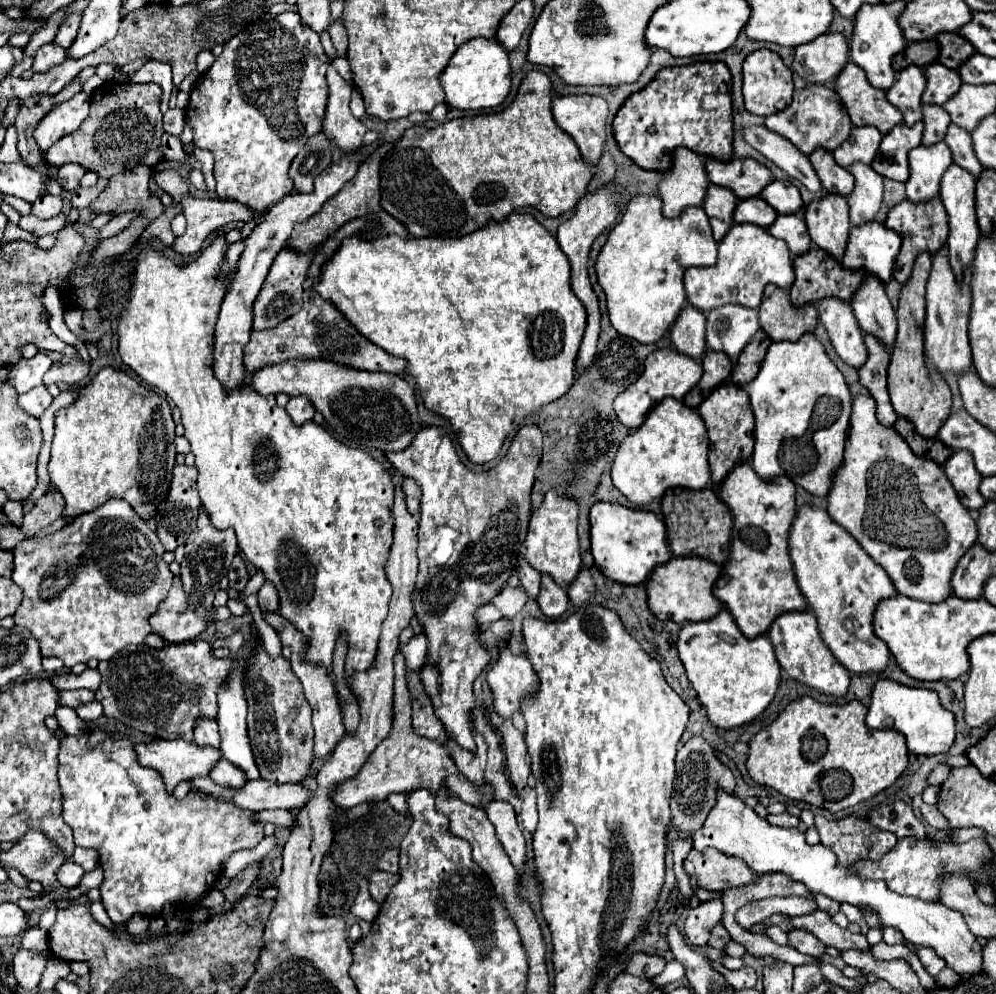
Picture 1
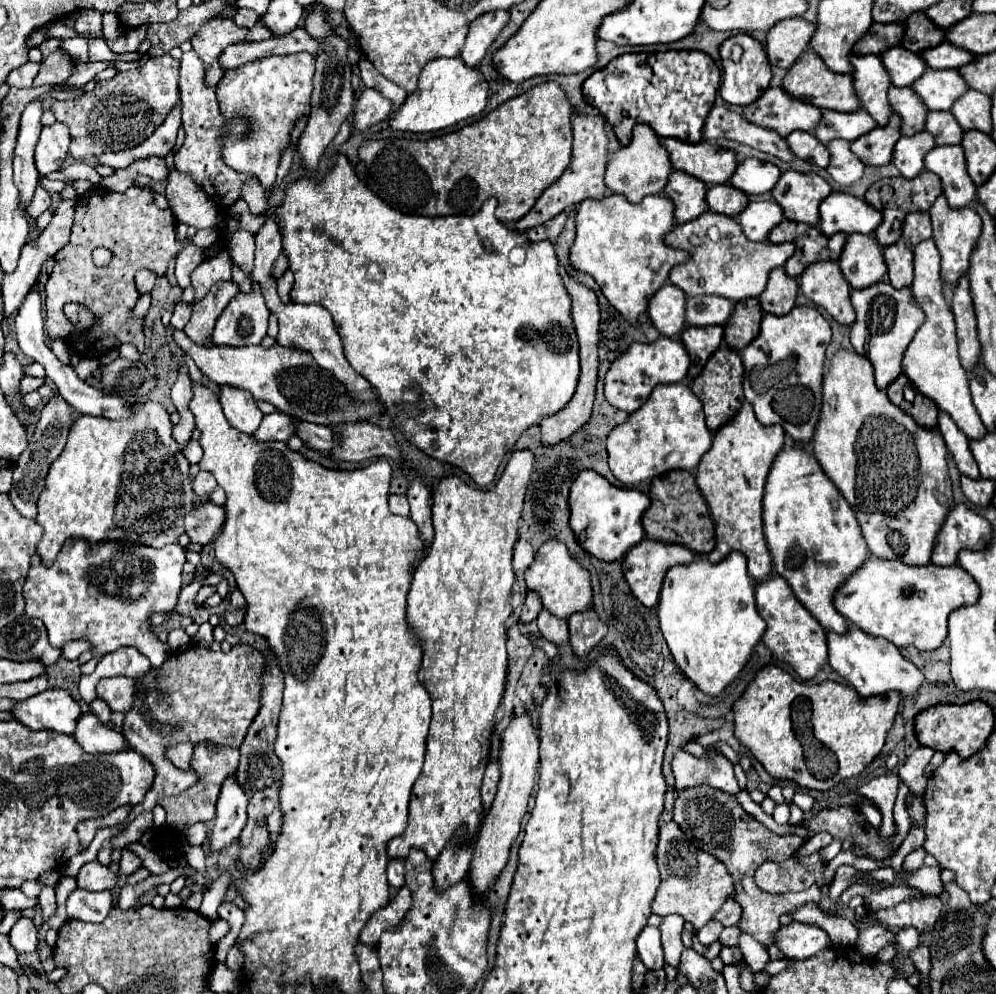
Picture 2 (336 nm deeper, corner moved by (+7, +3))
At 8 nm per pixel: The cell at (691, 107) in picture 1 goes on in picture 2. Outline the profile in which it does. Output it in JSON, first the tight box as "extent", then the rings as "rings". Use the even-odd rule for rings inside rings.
{"extent":[583,51,719,147],"rings":[[[701,51],[627,53],[613,59],[605,69],[595,71],[583,83],[583,95],[605,115],[623,147],[631,143],[631,131],[639,123],[649,125],[659,137],[699,143],[719,81],[719,67]]]}

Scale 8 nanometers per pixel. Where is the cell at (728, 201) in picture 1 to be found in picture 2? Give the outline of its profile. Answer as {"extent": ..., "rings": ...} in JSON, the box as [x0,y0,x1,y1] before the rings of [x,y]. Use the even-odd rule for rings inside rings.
{"extent":[665,171,709,225],"rings":[[[673,171],[665,195],[675,203],[675,221],[679,225],[693,221],[709,209],[705,201],[707,185],[703,185],[699,179],[693,179],[685,171]]]}

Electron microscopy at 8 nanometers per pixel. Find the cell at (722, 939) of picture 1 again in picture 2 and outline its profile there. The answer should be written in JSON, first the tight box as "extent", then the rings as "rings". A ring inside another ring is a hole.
{"extent":[721,947,743,965],"rings":[[[723,947],[723,949],[721,949],[721,959],[723,959],[725,965],[737,963],[741,957],[743,957],[743,955],[741,955],[739,947]]]}

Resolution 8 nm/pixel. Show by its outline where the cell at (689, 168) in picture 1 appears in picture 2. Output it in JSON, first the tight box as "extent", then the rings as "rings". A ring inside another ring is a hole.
{"extent":[605,125,673,203],"rings":[[[639,125],[633,131],[633,139],[627,147],[621,147],[617,153],[609,157],[607,173],[605,173],[605,185],[613,193],[625,195],[631,203],[639,203],[647,195],[659,195],[665,191],[669,177],[673,173],[673,165],[669,159],[667,149],[663,149],[661,139],[651,131],[647,125]]]}

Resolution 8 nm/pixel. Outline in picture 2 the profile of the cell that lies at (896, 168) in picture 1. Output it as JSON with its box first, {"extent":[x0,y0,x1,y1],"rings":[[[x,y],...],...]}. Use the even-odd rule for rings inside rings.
{"extent":[851,113,901,167],"rings":[[[893,113],[885,127],[875,127],[867,135],[851,143],[851,151],[865,163],[873,167],[889,165],[893,159],[893,147],[901,137],[901,117]]]}

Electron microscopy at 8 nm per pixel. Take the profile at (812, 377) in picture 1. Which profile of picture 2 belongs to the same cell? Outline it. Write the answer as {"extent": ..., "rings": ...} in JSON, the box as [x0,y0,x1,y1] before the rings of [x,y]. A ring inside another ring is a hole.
{"extent":[739,307,831,445],"rings":[[[795,307],[791,313],[777,317],[765,315],[761,331],[751,345],[739,351],[745,377],[745,399],[753,405],[757,421],[763,427],[781,425],[795,443],[805,445],[813,439],[821,415],[823,363],[825,349],[831,341],[831,327],[825,317],[813,307]]]}

